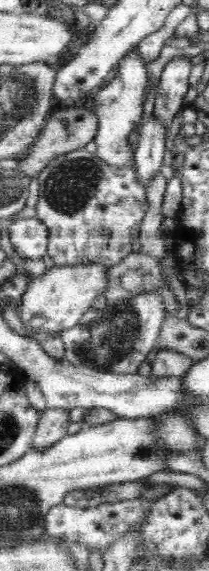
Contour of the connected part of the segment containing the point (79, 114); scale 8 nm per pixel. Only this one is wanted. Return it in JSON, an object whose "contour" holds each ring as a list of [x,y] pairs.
{"contour":[[[69,106],[65,111],[58,110],[44,123],[36,142],[30,147],[29,154],[21,160],[20,172],[26,174],[30,179],[39,174],[48,162],[63,153],[70,153],[75,149],[85,146],[96,138],[98,129],[98,116],[92,110]]]}

